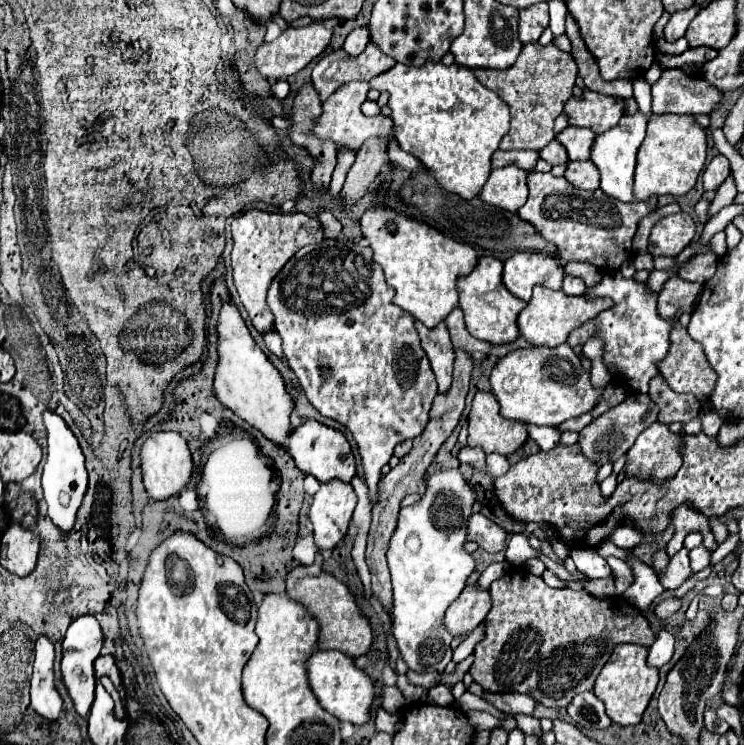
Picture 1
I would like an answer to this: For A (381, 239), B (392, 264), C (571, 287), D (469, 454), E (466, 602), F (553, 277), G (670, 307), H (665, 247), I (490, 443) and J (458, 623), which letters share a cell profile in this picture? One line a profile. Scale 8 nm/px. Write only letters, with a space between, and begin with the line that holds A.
A B
C
D
E J
F
G
H
I

